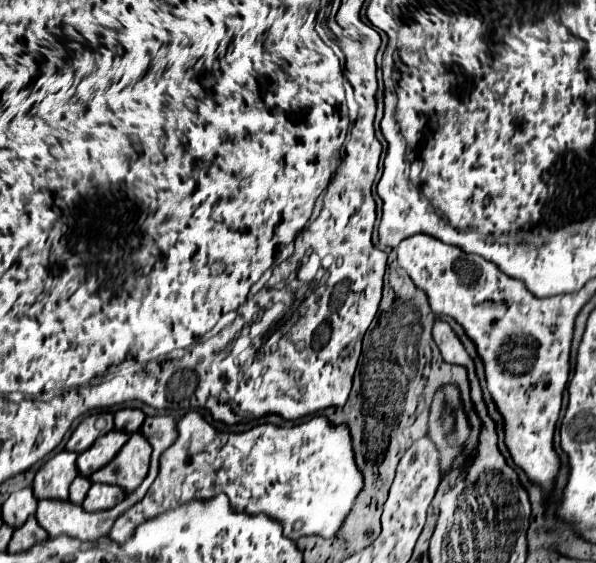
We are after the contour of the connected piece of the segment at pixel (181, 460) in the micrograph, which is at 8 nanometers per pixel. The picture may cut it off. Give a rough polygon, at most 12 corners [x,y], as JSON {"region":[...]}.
{"region":[[177,421],[159,475],[115,521],[193,499],[337,537],[363,485],[345,423],[223,433]]}

